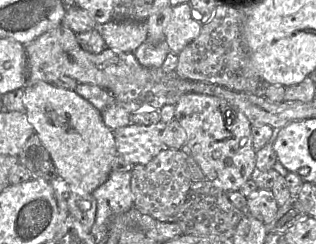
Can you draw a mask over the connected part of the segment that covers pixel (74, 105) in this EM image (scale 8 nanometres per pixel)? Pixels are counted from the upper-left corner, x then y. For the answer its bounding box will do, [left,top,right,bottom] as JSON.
[23,82,118,194]

